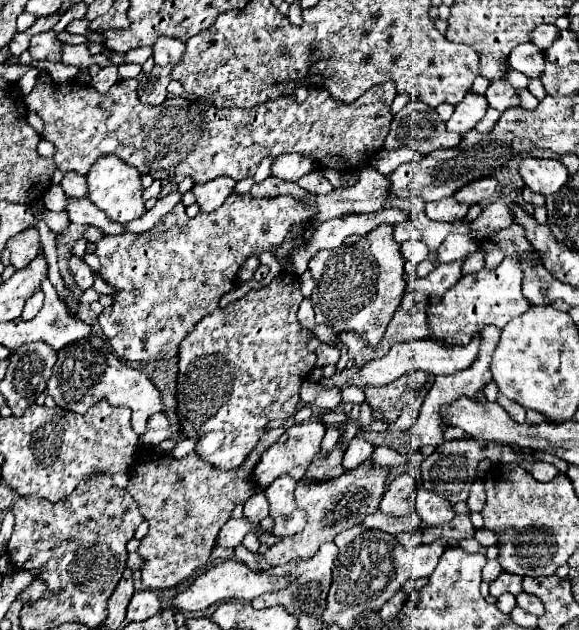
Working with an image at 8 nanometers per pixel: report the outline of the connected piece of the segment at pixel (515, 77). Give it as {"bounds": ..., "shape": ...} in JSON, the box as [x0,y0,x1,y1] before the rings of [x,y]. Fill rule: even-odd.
{"bounds":[507,69,529,89],"shape":[[[509,69],[507,71],[507,81],[513,85],[513,87],[517,87],[517,89],[527,89],[529,87],[529,79],[523,75],[523,73],[519,73],[519,71],[515,71],[515,69]]]}

